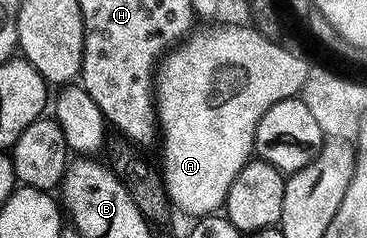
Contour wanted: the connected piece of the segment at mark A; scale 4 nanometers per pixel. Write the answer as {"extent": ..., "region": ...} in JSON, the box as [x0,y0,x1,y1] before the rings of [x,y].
{"extent":[155,23,311,219],"region":[[[209,23],[204,27],[206,29],[194,28],[180,45],[170,49],[160,64],[158,64],[155,74],[155,108],[159,126],[159,146],[161,145],[159,172],[164,178],[164,187],[172,208],[177,211],[182,209],[183,212],[190,213],[193,219],[216,214],[224,206],[227,199],[227,191],[231,191],[231,183],[235,183],[235,175],[239,175],[241,168],[254,156],[259,119],[263,119],[263,115],[275,103],[279,103],[288,97],[298,96],[304,84],[307,83],[311,70],[311,65],[308,65],[299,54],[292,53],[289,49],[284,49],[280,40],[272,41],[269,38],[265,38],[264,35],[249,25],[233,26],[222,23]]]}

